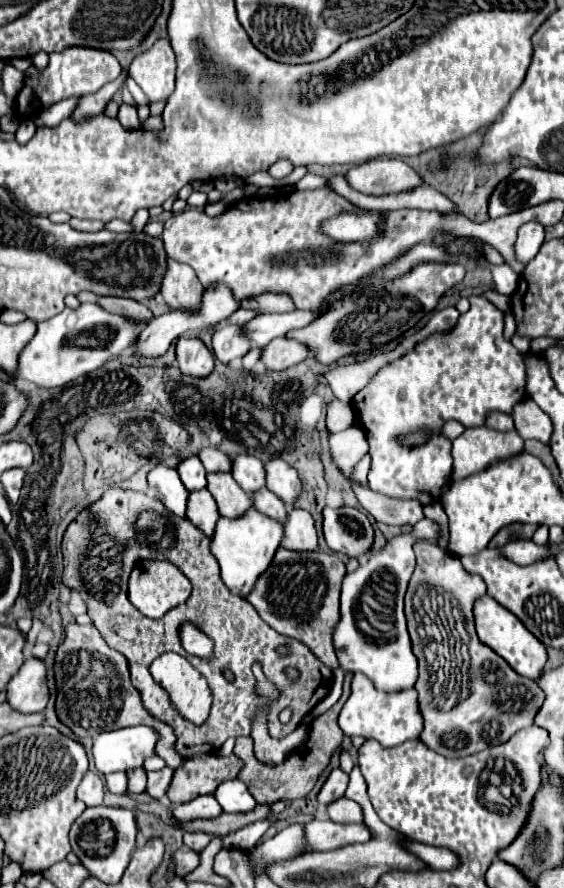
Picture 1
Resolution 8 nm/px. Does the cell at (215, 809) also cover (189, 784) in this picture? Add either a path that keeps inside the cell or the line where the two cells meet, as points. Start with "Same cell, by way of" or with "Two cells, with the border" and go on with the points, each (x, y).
Two cells, with the border (172, 805), (181, 805), (184, 803), (189, 803), (190, 801), (196, 799), (196, 797), (202, 795), (214, 796)

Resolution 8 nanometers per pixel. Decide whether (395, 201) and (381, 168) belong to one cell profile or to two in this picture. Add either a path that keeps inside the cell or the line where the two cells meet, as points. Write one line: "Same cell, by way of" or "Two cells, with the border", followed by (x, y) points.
Two cells, with the border (362, 193), (368, 195), (382, 196), (391, 195), (392, 193), (403, 193), (404, 191), (412, 191), (412, 189), (416, 189), (416, 187), (419, 187)

